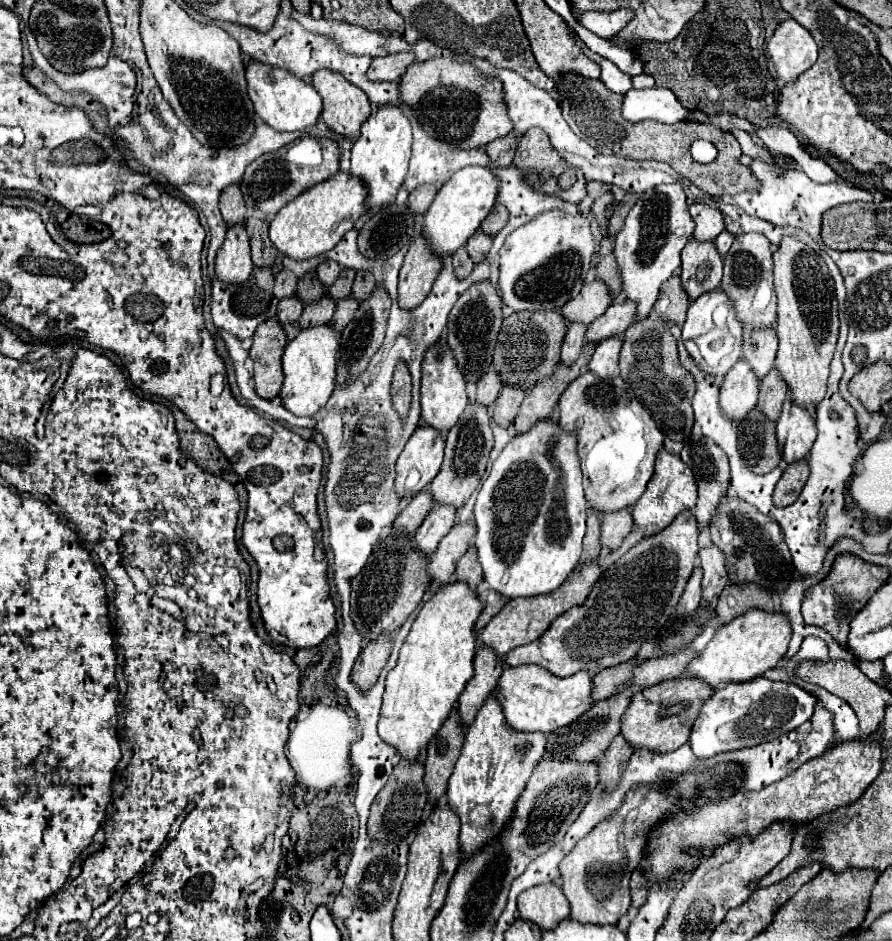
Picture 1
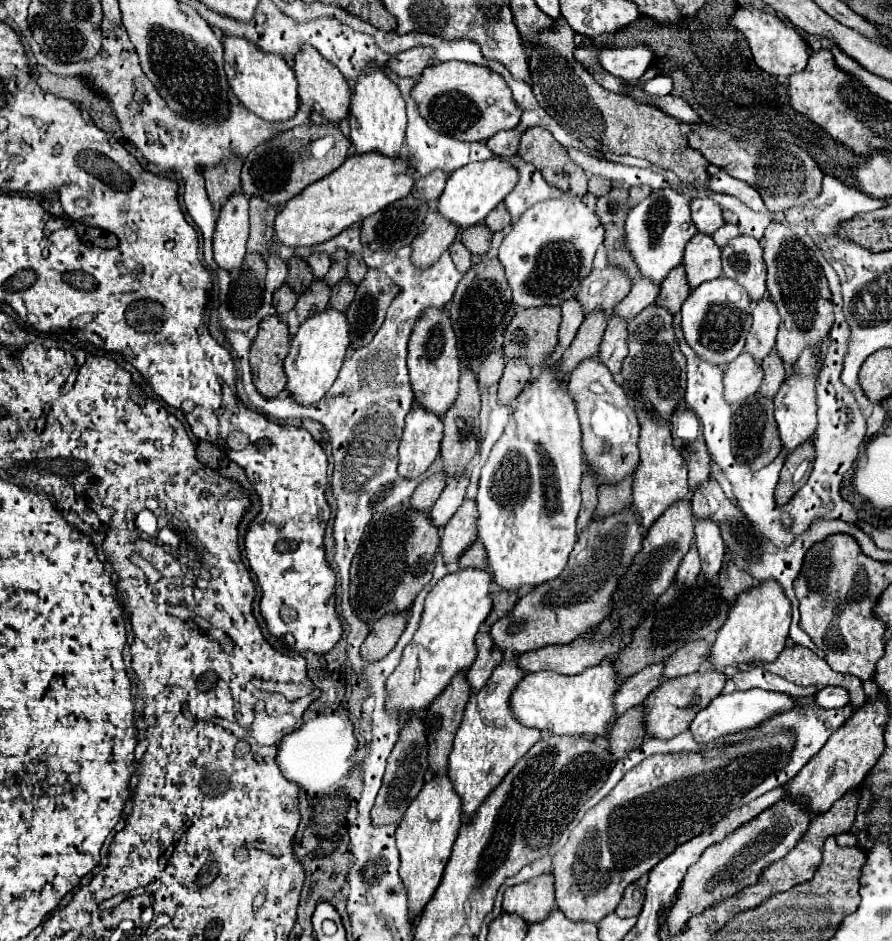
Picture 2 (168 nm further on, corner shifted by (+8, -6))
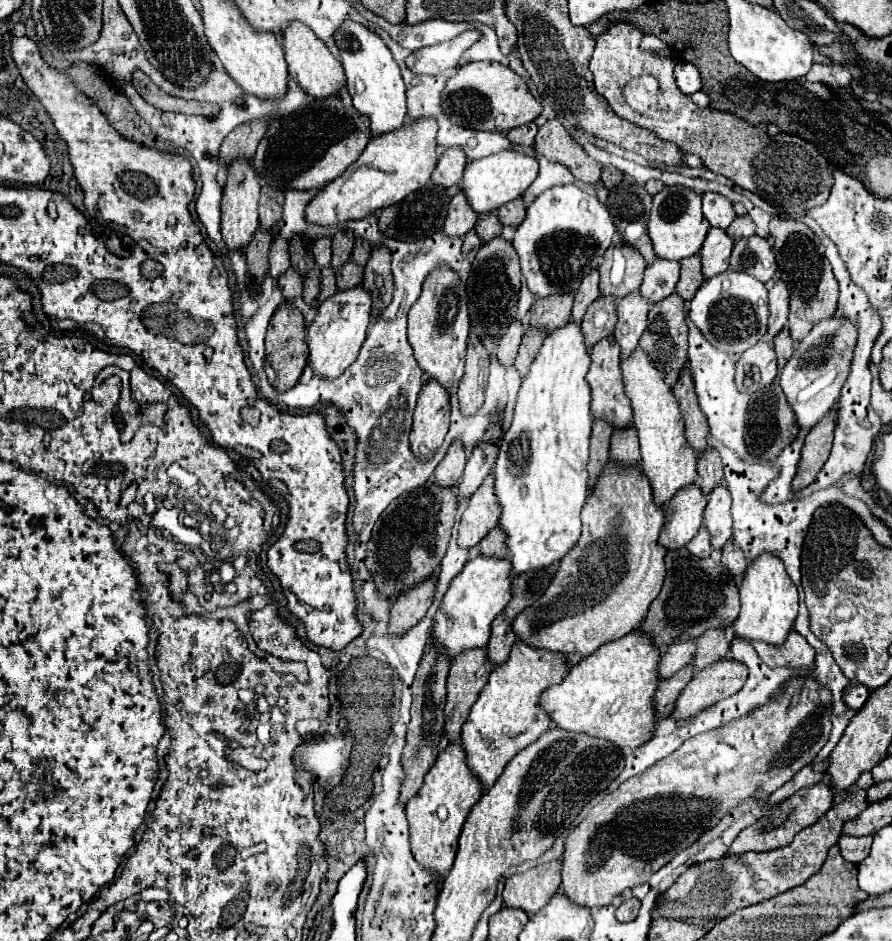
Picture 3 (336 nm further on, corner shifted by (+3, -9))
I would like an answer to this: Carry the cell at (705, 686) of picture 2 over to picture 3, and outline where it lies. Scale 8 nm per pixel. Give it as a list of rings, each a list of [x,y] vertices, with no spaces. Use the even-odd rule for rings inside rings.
[[[721,659],[707,669],[697,671],[693,681],[689,681],[689,685],[681,691],[681,697],[677,699],[677,709],[671,717],[693,717],[719,699],[735,695],[745,685],[747,675],[749,669],[735,659]]]

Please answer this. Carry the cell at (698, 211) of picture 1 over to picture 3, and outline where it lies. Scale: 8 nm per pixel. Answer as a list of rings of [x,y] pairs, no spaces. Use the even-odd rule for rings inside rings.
[[[705,193],[703,195],[703,215],[713,227],[727,229],[731,221],[735,219],[733,203],[719,193]]]

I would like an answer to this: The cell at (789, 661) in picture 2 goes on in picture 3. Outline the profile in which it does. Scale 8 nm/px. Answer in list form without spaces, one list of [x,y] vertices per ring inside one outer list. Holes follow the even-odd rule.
[[[795,629],[789,631],[787,639],[783,645],[769,645],[765,641],[753,641],[751,643],[759,657],[769,665],[769,667],[781,667],[781,665],[791,665],[791,667],[805,667],[807,671],[813,671],[813,659],[815,651],[807,643],[805,637],[801,637]]]

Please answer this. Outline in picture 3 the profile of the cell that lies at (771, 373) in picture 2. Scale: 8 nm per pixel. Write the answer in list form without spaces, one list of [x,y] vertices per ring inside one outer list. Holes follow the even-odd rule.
[[[781,329],[781,333],[775,337],[773,345],[775,345],[779,369],[783,369],[783,367],[785,367],[785,361],[787,361],[787,359],[791,357],[791,353],[793,353],[793,339],[789,337],[789,329]]]

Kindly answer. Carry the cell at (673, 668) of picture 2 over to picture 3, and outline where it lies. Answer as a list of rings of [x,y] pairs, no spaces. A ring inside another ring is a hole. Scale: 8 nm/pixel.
[[[709,629],[697,639],[697,653],[693,665],[705,669],[729,653],[729,641],[725,639],[723,629]]]

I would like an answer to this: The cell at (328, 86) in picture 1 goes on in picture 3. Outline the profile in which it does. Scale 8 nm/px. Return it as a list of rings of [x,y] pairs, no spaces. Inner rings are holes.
[[[301,21],[289,23],[289,27],[283,31],[283,51],[285,51],[289,77],[305,93],[313,95],[315,99],[331,97],[331,95],[339,93],[339,89],[345,85],[345,73],[341,69],[341,61],[305,23],[301,23]]]

